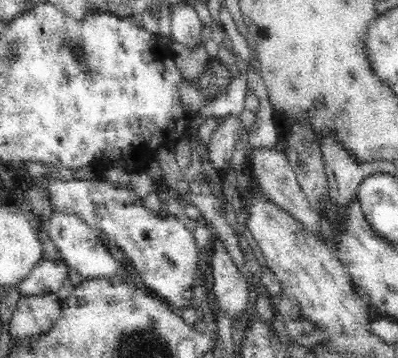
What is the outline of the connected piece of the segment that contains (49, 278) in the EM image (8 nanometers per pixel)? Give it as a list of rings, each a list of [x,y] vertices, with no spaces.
[[[41,259],[27,280],[17,286],[21,295],[43,296],[43,294],[54,294],[57,296],[65,282],[76,279],[67,263],[62,259]]]

